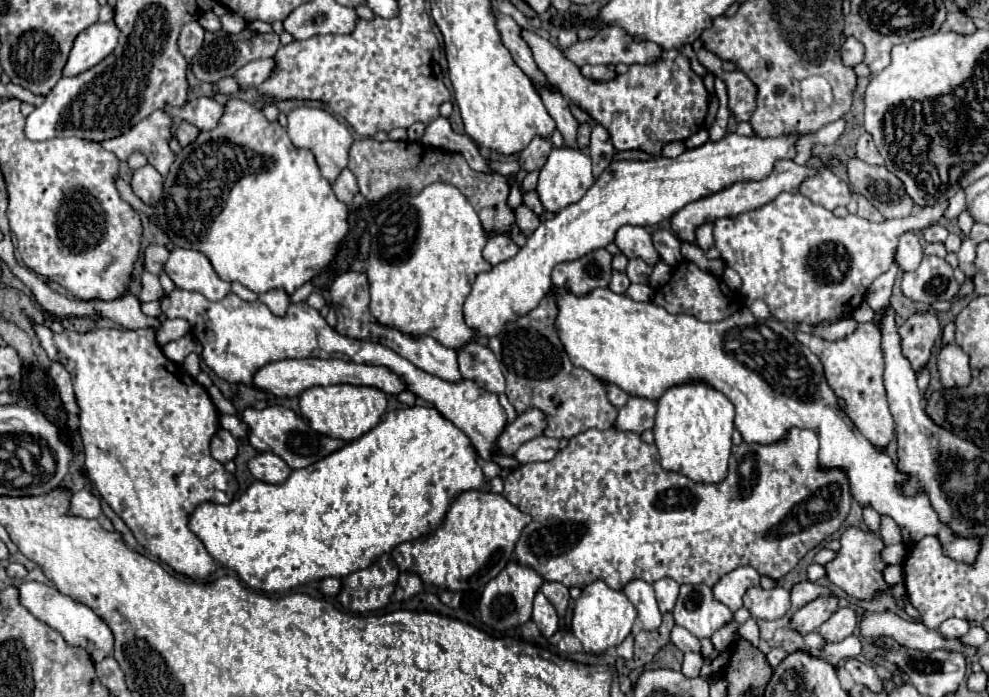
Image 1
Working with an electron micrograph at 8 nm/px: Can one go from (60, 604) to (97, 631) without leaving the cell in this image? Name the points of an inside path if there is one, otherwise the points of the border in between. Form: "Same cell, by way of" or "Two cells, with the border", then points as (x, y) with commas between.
Same cell, by way of (80, 616)

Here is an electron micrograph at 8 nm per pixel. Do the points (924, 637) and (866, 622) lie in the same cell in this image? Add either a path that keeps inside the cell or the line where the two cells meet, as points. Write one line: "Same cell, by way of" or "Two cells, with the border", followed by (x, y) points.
Same cell, by way of (904, 627)

